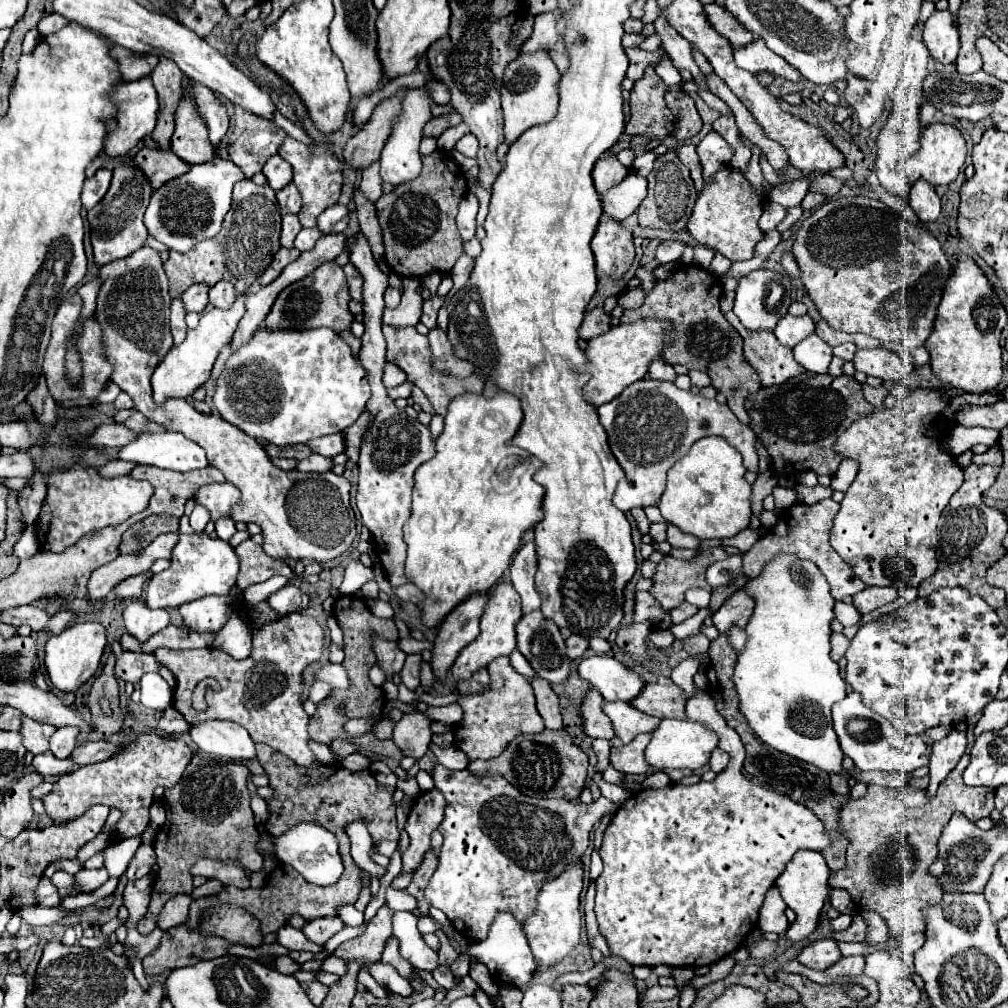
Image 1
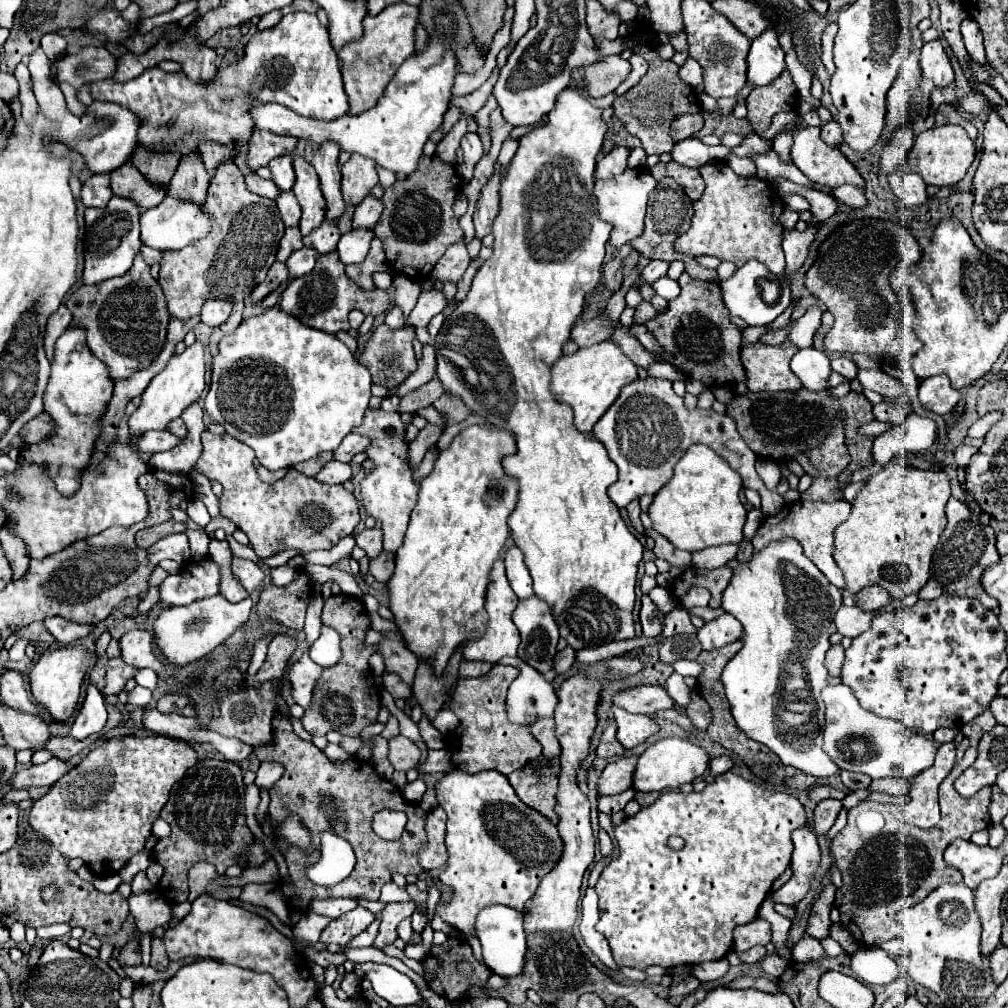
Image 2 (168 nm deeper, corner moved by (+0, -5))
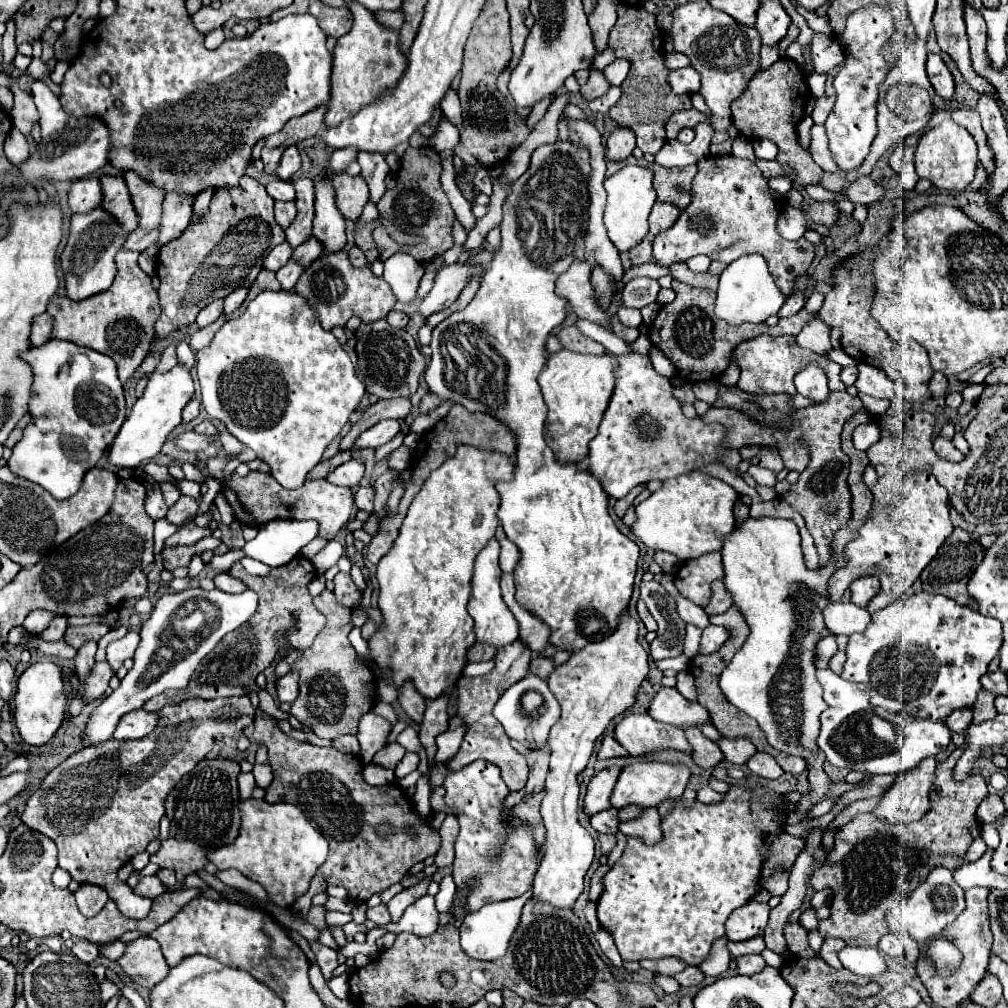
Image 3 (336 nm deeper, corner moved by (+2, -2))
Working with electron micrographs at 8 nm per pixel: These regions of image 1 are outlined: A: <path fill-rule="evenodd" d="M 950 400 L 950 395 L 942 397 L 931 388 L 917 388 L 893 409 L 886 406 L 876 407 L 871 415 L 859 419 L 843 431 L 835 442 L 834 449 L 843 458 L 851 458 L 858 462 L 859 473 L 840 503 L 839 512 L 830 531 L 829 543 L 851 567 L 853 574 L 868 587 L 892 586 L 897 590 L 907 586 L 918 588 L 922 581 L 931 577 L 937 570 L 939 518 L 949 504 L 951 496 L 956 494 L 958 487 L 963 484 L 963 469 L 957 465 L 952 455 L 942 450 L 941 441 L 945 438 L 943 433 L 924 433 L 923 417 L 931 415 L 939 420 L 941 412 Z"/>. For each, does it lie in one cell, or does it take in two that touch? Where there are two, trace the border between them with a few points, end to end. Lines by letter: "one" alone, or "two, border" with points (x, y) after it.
A: one

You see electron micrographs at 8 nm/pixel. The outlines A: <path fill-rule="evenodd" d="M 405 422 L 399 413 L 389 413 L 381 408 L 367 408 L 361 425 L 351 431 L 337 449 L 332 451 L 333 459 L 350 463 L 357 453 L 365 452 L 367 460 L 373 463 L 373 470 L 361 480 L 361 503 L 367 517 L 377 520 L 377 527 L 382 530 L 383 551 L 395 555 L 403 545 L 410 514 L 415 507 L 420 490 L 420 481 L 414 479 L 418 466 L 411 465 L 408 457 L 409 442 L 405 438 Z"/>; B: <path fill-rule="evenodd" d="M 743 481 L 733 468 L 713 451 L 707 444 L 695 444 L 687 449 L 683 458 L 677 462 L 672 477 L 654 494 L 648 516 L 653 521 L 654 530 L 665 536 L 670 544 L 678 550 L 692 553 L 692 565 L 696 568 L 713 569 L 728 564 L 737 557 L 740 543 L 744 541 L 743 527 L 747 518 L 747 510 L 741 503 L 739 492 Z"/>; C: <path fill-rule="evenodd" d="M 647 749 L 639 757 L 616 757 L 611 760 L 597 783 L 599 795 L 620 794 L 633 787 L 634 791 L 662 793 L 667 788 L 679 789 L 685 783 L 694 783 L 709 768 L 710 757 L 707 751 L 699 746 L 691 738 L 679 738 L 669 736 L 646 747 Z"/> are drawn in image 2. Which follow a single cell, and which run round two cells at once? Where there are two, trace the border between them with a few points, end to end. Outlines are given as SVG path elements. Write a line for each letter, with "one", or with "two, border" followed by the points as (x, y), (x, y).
A: two, border (355, 432), (364, 435), (368, 440), (364, 451)
B: two, border (739, 544), (710, 545), (692, 553)
C: two, border (638, 757), (636, 767), (633, 770), (632, 786)

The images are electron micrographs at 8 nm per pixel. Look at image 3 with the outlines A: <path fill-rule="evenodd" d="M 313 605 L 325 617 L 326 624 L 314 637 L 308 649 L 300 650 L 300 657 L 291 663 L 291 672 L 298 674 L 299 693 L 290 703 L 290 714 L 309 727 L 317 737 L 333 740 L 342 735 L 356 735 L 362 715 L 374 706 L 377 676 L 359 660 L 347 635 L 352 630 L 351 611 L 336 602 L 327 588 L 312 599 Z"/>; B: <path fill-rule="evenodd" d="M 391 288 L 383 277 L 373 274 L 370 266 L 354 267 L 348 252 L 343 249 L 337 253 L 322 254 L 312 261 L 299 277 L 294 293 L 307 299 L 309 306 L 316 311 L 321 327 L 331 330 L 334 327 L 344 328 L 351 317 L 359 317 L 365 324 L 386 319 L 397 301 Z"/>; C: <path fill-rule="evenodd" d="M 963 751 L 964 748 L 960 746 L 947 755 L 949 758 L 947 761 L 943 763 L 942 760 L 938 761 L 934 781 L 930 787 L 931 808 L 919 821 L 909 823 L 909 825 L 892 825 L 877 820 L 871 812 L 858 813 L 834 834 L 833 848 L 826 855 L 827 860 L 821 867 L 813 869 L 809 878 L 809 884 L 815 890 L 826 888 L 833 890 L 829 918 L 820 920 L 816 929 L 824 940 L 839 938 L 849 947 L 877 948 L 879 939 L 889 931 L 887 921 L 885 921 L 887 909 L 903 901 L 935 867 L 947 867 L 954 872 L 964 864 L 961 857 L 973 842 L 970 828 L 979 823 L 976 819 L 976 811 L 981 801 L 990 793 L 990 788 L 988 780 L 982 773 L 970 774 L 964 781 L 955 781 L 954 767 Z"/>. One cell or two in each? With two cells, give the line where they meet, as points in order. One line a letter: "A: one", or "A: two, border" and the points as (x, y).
A: one
B: one
C: one

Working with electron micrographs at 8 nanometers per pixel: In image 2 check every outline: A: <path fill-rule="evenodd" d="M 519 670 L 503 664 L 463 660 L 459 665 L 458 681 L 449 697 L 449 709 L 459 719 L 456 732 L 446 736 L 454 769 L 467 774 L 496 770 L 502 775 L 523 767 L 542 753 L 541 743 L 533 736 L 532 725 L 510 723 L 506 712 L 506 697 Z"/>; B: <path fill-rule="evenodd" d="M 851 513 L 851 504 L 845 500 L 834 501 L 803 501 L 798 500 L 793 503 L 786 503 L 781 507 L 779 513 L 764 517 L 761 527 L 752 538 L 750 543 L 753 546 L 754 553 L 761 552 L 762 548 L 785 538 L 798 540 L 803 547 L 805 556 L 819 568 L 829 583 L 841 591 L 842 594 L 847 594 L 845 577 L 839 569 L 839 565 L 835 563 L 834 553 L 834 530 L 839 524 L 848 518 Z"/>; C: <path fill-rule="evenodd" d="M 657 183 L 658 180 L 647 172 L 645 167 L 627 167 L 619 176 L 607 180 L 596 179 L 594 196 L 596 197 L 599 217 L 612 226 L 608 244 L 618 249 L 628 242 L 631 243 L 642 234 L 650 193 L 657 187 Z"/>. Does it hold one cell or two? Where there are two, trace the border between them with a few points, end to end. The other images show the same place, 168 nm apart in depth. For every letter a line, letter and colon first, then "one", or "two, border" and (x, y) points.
A: two, border (494, 665), (484, 674), (477, 677), (458, 679)
B: one
C: one

